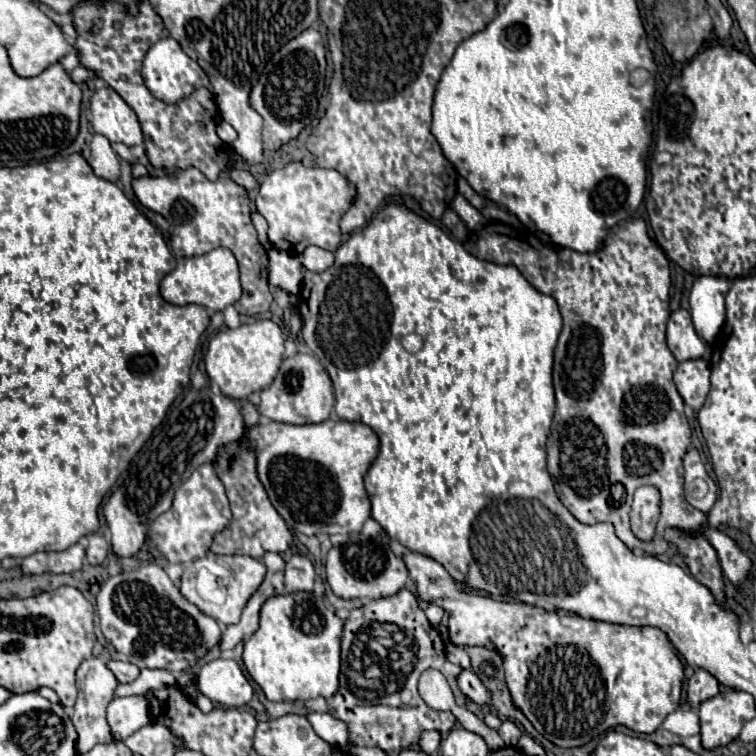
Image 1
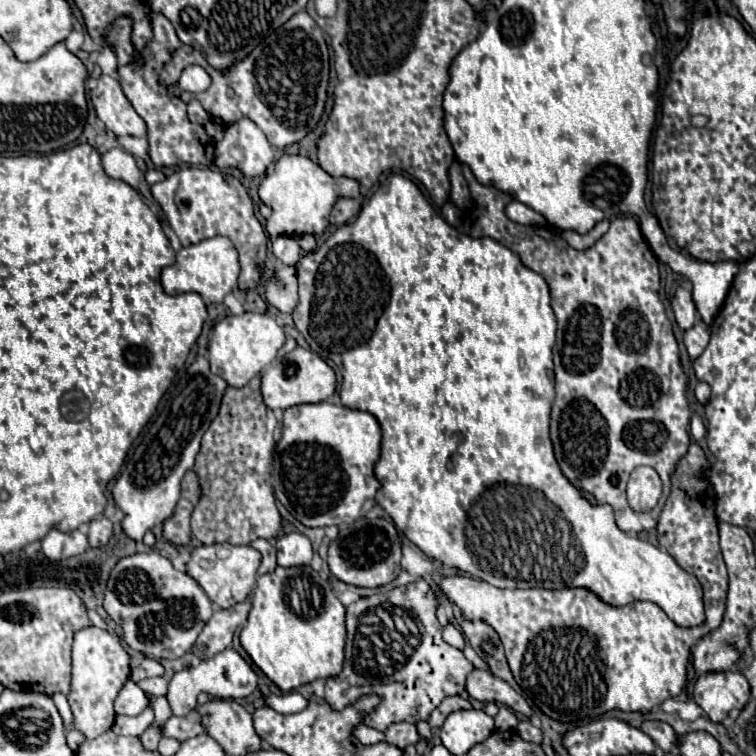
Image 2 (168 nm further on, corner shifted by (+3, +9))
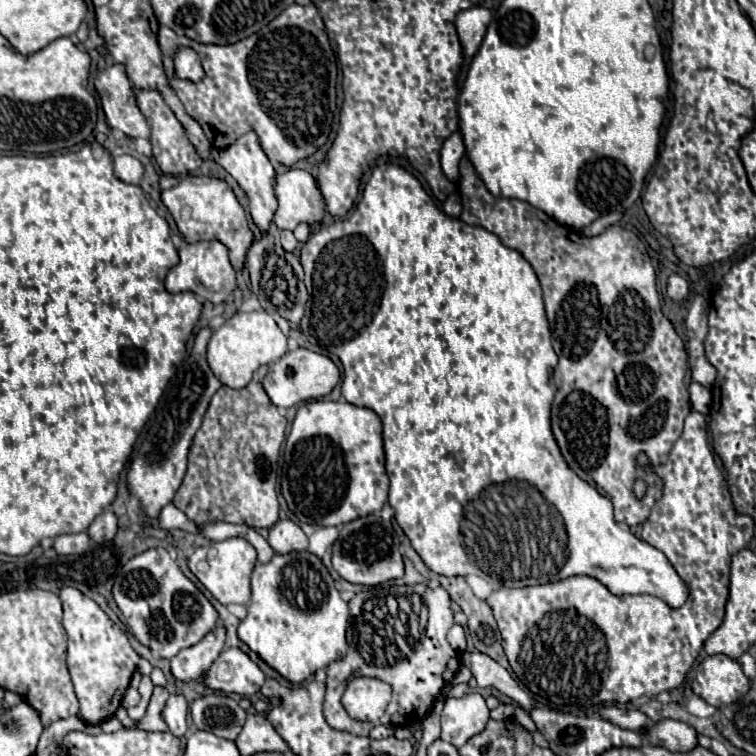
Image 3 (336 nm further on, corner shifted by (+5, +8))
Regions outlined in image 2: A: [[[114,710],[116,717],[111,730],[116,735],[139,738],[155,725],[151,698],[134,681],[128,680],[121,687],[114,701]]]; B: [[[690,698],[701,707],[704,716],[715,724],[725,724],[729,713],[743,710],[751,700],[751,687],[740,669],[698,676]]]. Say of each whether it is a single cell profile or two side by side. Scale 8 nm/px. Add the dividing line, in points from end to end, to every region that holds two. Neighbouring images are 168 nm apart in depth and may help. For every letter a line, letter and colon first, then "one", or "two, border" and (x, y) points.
A: two, border (150, 705), (139, 714), (116, 715)
B: one

